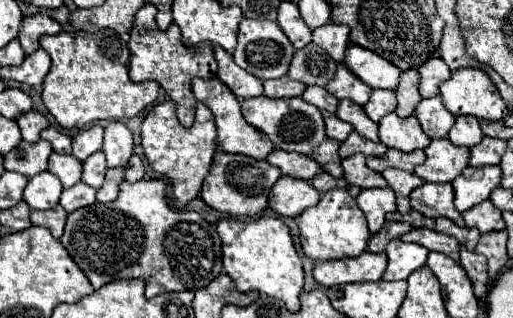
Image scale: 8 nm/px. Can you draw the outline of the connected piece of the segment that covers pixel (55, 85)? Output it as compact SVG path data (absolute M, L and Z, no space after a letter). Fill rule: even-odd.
M60 32L40 38L40 44L52 58L42 100L62 128L82 130L98 120L134 118L158 98L158 82L144 80L136 84L128 78L128 42L116 32Z

